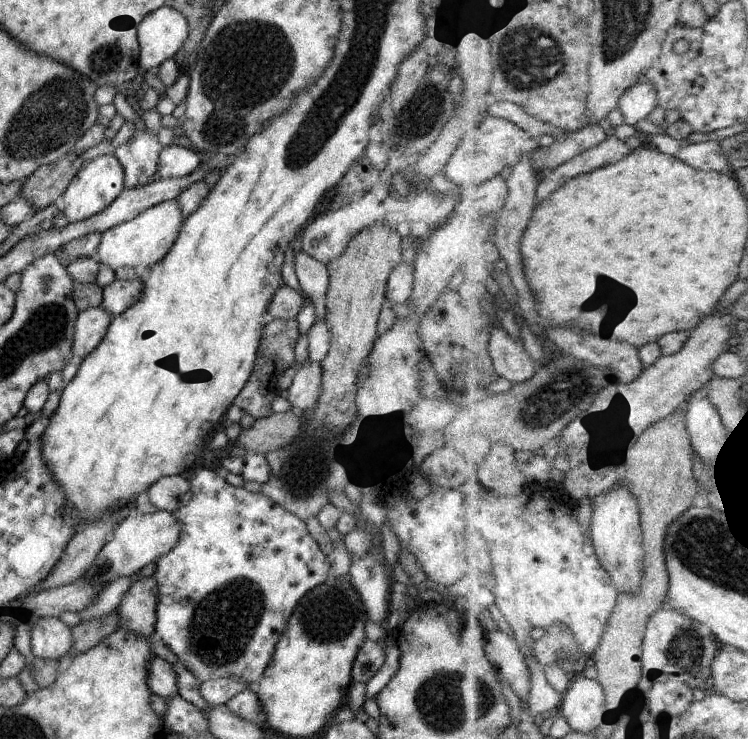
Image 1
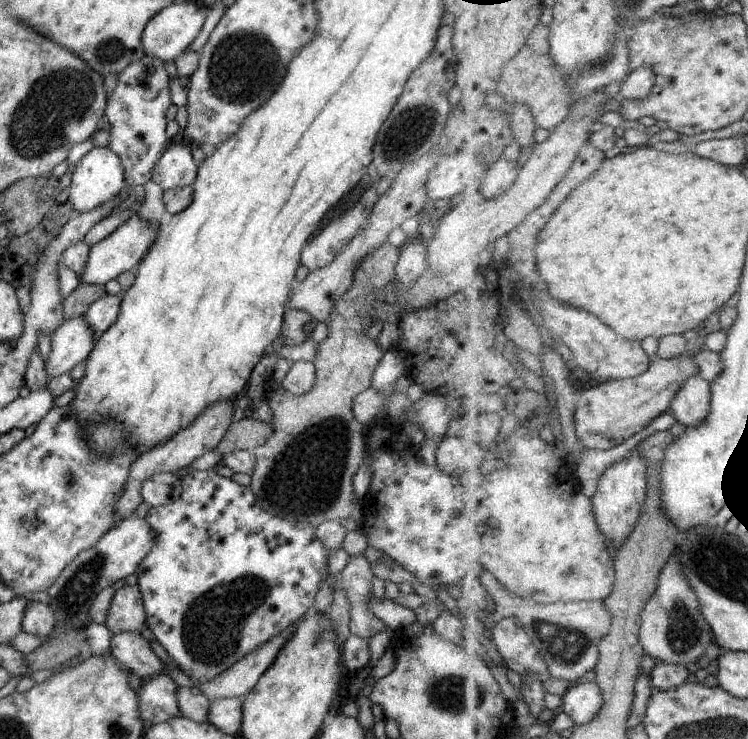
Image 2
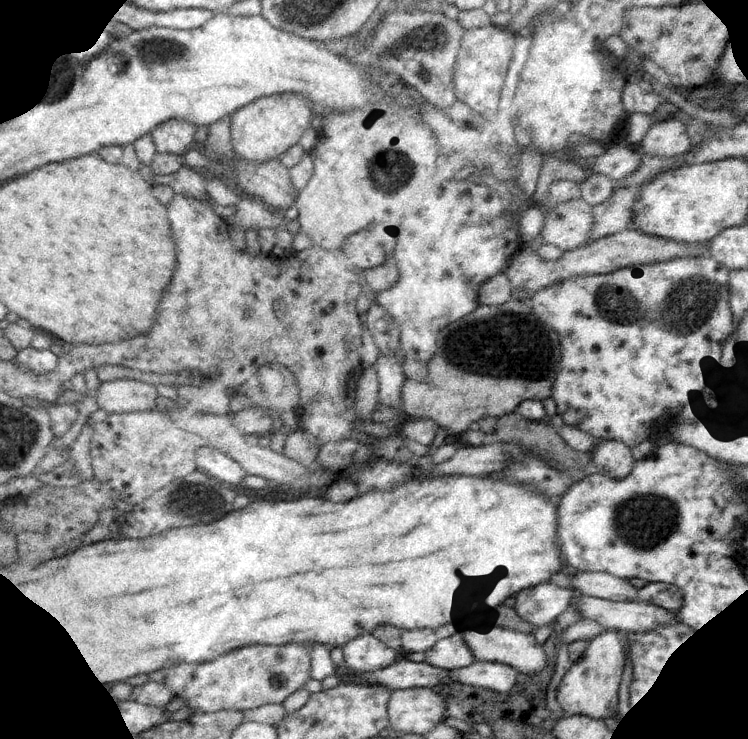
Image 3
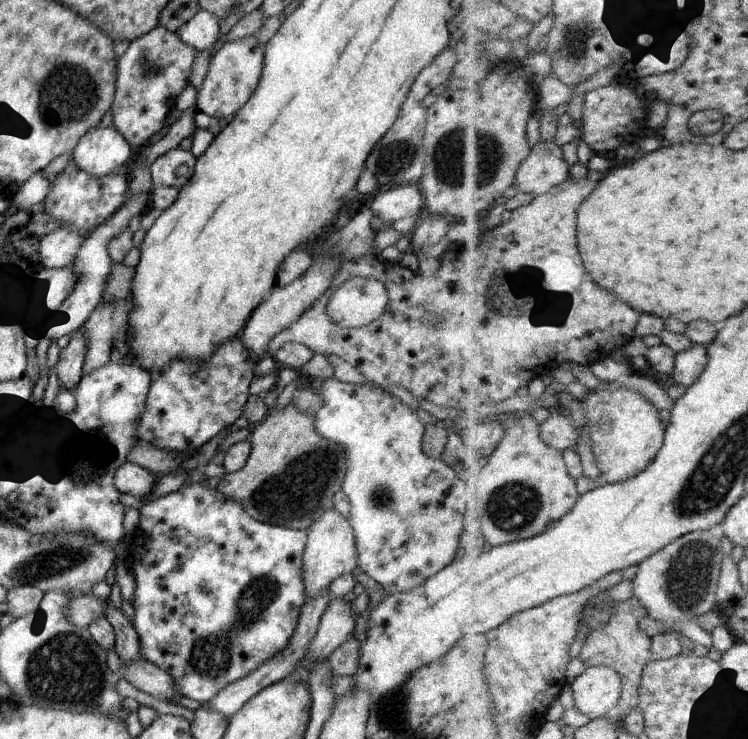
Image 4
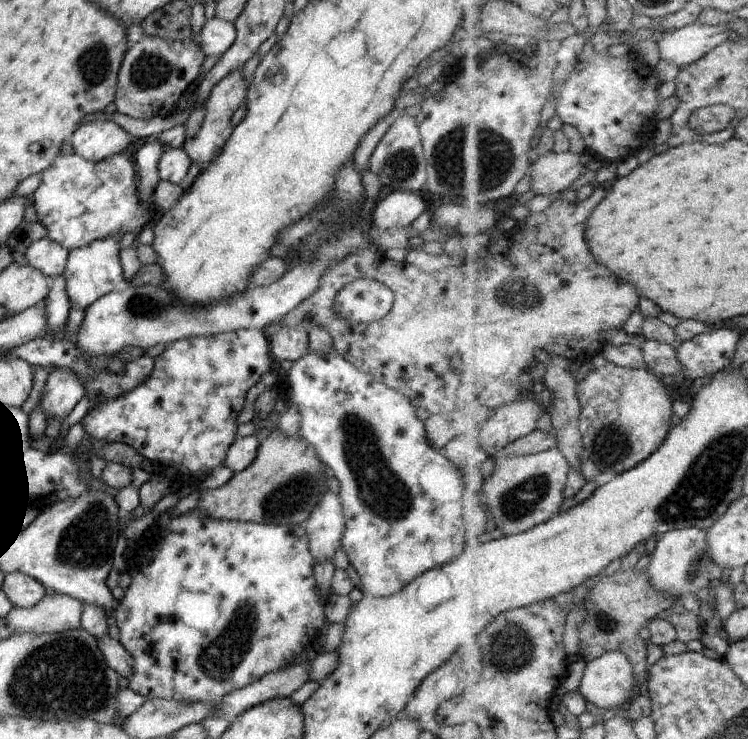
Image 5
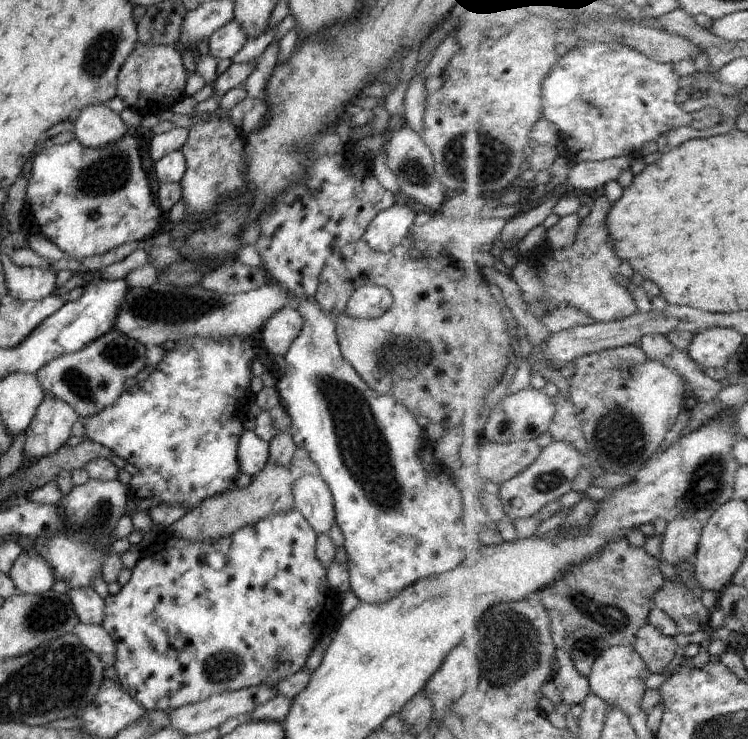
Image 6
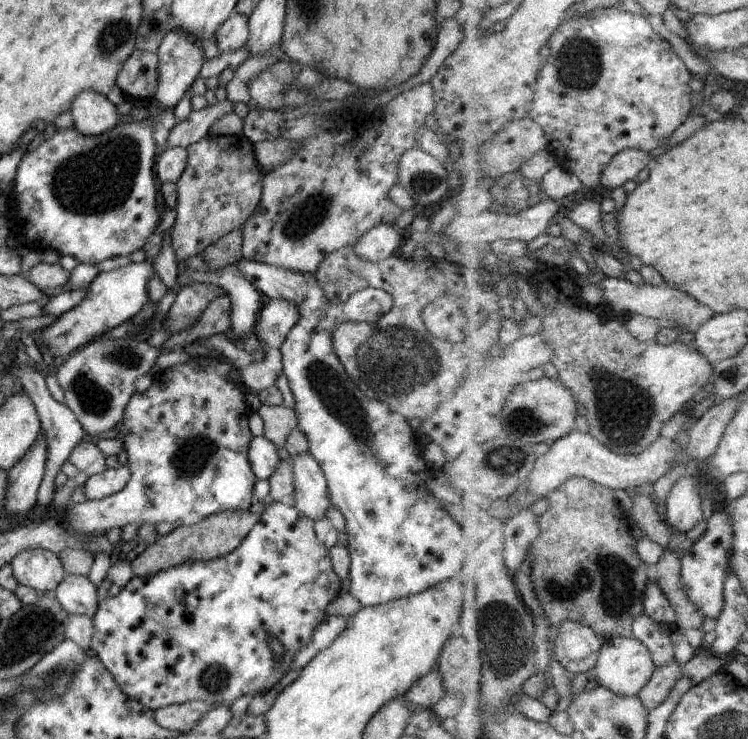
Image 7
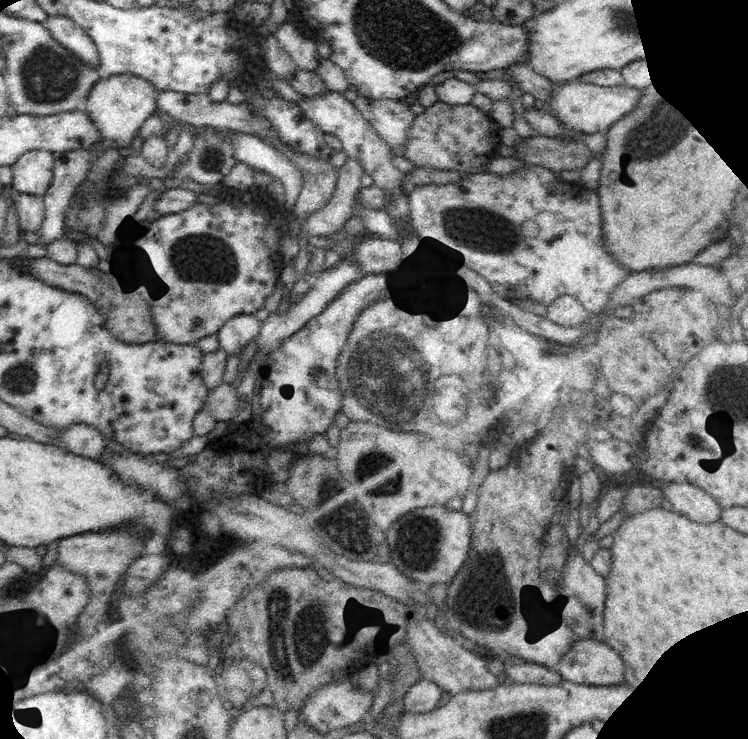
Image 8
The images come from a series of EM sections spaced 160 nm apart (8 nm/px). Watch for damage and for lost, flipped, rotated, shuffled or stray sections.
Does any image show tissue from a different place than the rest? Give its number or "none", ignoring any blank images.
none

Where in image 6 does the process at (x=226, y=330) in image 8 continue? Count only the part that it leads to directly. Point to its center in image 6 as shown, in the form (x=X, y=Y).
(x=252, y=453)

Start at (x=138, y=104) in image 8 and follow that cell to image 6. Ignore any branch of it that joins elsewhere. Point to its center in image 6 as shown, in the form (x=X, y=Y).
(x=17, y=397)

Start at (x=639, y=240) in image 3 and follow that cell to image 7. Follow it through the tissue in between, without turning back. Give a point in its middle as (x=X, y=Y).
(x=310, y=496)

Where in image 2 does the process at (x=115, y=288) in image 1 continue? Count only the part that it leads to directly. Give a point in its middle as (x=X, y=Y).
(x=102, y=313)

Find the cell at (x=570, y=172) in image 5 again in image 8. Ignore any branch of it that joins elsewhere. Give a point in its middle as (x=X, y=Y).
(x=697, y=506)

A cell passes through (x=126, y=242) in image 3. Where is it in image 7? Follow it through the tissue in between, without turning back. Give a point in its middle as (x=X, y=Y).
(x=742, y=217)

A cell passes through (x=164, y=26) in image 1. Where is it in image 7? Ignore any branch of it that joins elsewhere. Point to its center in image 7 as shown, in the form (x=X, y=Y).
(x=232, y=34)

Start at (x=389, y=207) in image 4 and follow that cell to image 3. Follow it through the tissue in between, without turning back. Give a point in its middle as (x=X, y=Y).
(x=209, y=461)

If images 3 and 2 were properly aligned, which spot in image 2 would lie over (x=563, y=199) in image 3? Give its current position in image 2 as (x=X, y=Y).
(x=369, y=624)

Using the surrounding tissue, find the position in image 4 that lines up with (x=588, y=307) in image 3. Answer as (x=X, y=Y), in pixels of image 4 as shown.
(x=273, y=568)

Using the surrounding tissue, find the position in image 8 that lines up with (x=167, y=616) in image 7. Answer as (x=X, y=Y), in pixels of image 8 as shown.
(x=57, y=313)

